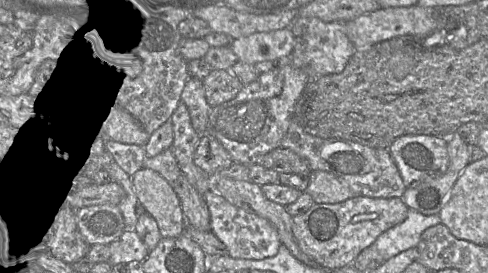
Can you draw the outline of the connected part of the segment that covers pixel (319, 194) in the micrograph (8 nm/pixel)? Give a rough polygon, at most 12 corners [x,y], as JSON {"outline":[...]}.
{"outline":[[311,171],[305,192],[317,204],[356,197],[345,182]]}

